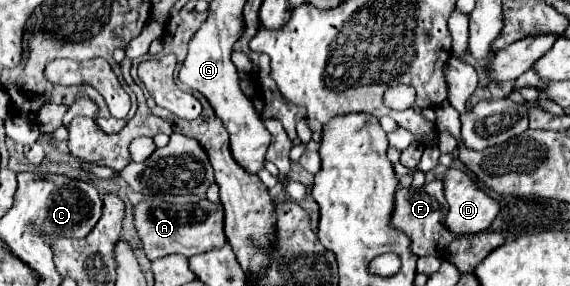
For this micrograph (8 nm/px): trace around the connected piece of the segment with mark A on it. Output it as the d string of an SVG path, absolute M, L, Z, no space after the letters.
M154 200L140 202L134 208L134 228L150 262L168 254L182 254L190 258L226 244L226 236L222 234L222 204L212 204L208 200L200 200L196 204L170 204Z

